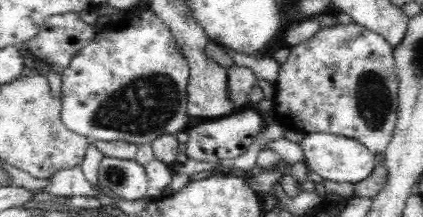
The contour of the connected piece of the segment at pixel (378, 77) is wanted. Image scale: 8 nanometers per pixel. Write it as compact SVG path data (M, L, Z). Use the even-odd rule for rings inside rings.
M356 23L324 26L318 33L290 48L290 55L278 69L273 104L276 117L285 125L305 134L322 133L358 140L374 155L384 154L397 122L398 76L393 48L378 32Z

